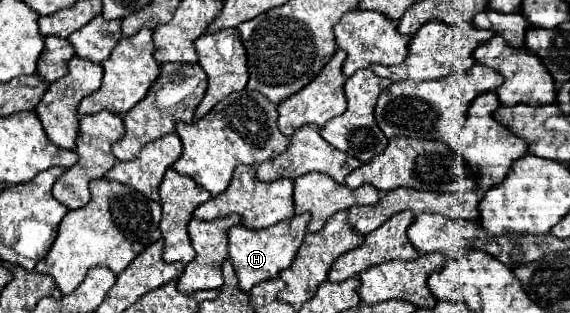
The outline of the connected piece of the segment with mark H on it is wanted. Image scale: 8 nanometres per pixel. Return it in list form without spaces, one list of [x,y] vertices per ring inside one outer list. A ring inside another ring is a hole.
[[[302,214],[302,216],[290,218],[288,222],[284,220],[284,222],[278,222],[270,228],[262,228],[262,230],[250,230],[244,224],[232,226],[228,230],[228,254],[230,254],[230,262],[236,270],[240,290],[248,292],[254,284],[268,280],[268,278],[276,278],[282,270],[292,266],[298,246],[304,242],[308,222],[310,222],[310,214]]]

